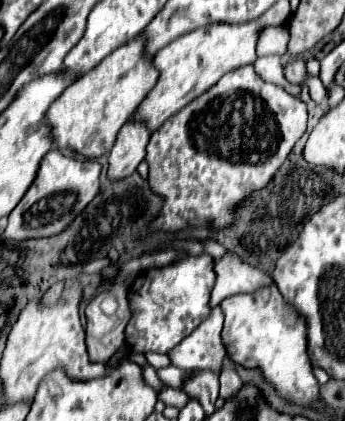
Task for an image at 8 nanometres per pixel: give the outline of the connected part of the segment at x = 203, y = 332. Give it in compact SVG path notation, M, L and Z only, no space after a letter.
M219 307L211 313L211 319L207 319L197 331L193 331L191 335L187 335L187 339L183 339L183 343L179 343L179 347L171 349L169 359L175 367L191 371L191 369L221 369L221 361L225 355L225 347L221 343L221 327L223 327L223 313L219 311Z

